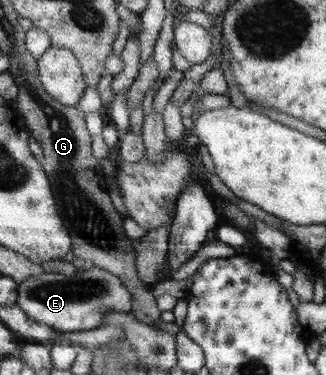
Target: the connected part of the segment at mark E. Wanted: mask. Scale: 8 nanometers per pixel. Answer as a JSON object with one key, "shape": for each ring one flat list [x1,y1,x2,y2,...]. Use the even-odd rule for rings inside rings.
{"shape":[[87,266,84,275,68,276,62,273,41,272,18,283,16,305,27,318,54,328,59,333,88,331,103,326,106,315,119,311,131,313,132,293,117,275,104,268]]}

